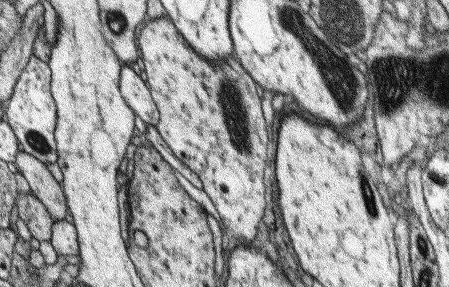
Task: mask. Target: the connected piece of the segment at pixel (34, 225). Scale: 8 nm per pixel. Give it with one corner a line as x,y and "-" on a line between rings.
21,193
16,200
19,217
26,223
32,236
37,240
52,242
53,225
56,220
49,209
35,194

